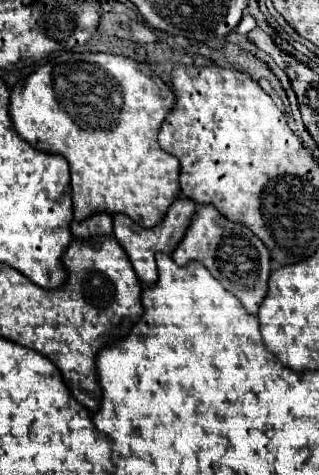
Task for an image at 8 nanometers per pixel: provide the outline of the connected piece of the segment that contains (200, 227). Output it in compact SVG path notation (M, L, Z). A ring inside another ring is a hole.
M203 205L189 227L191 229L187 229L183 241L171 255L175 263L181 267L191 261L203 263L209 273L243 303L249 315L257 315L257 309L267 295L267 281L271 273L267 247L245 225L225 219L213 205Z

